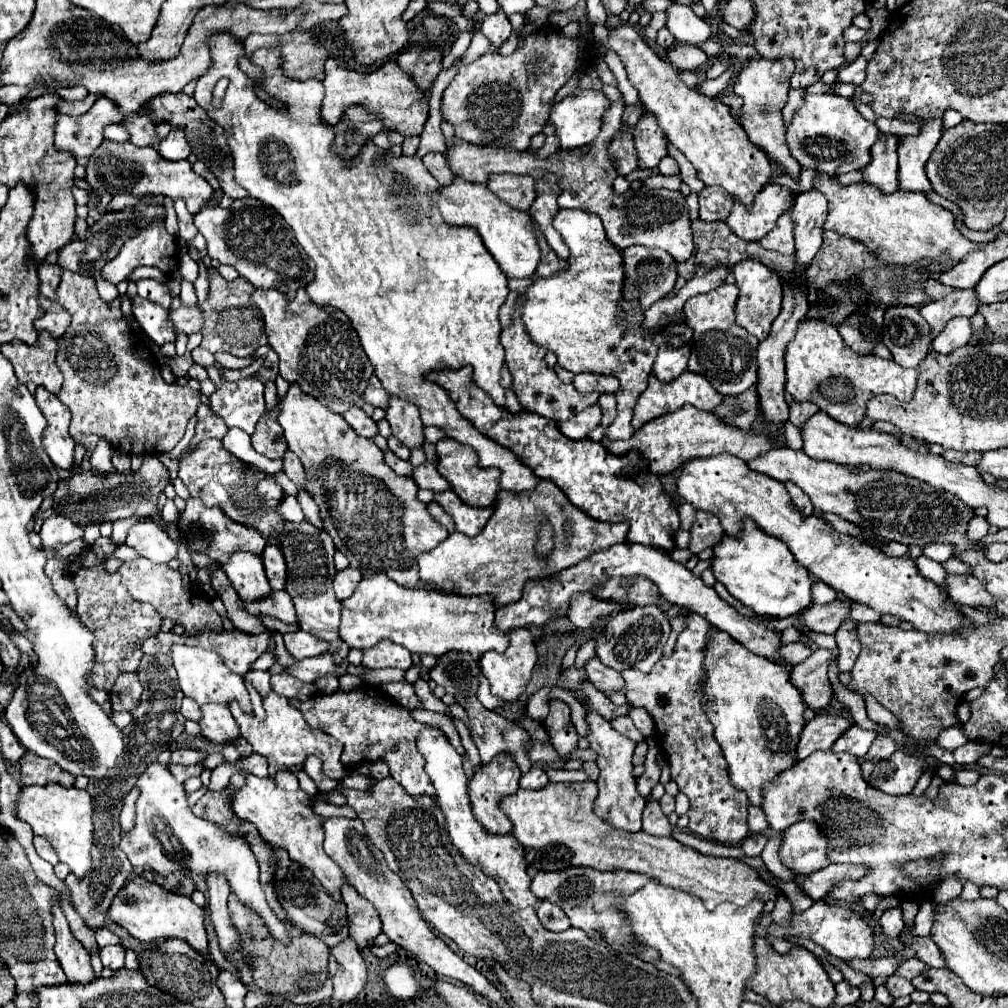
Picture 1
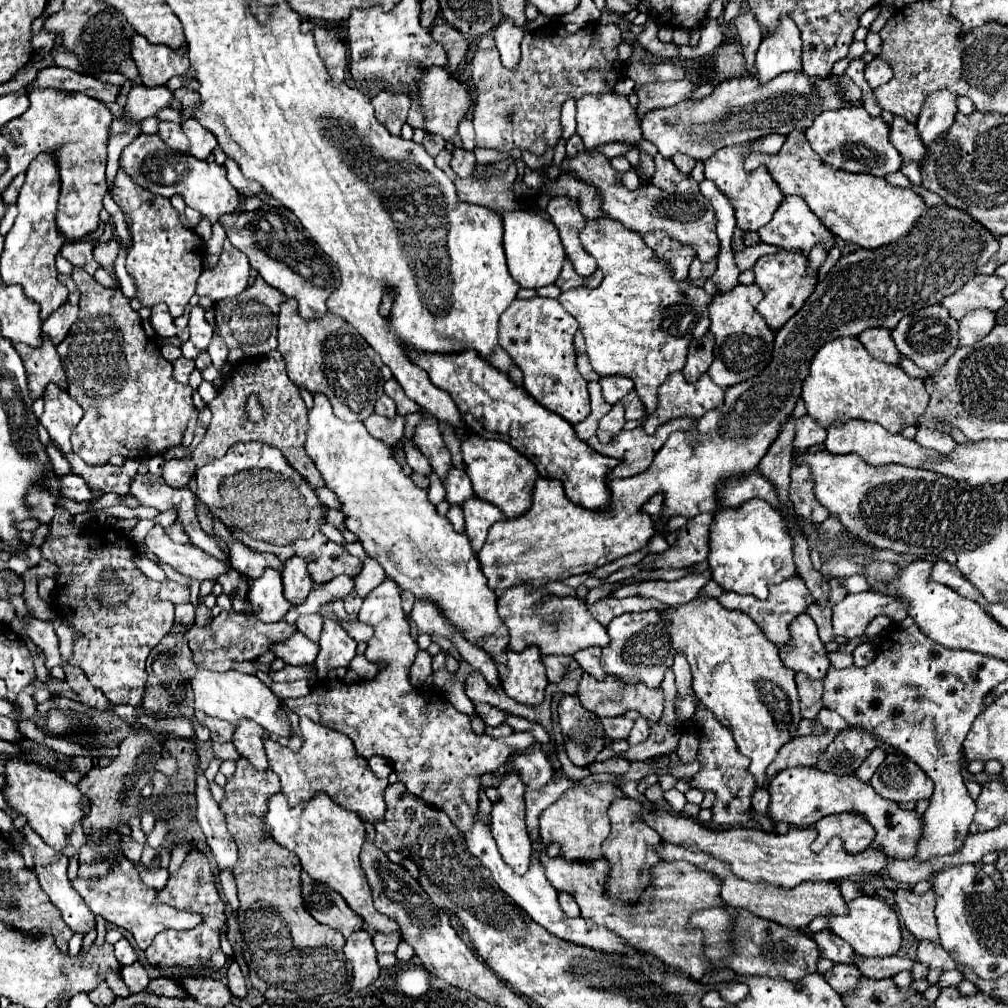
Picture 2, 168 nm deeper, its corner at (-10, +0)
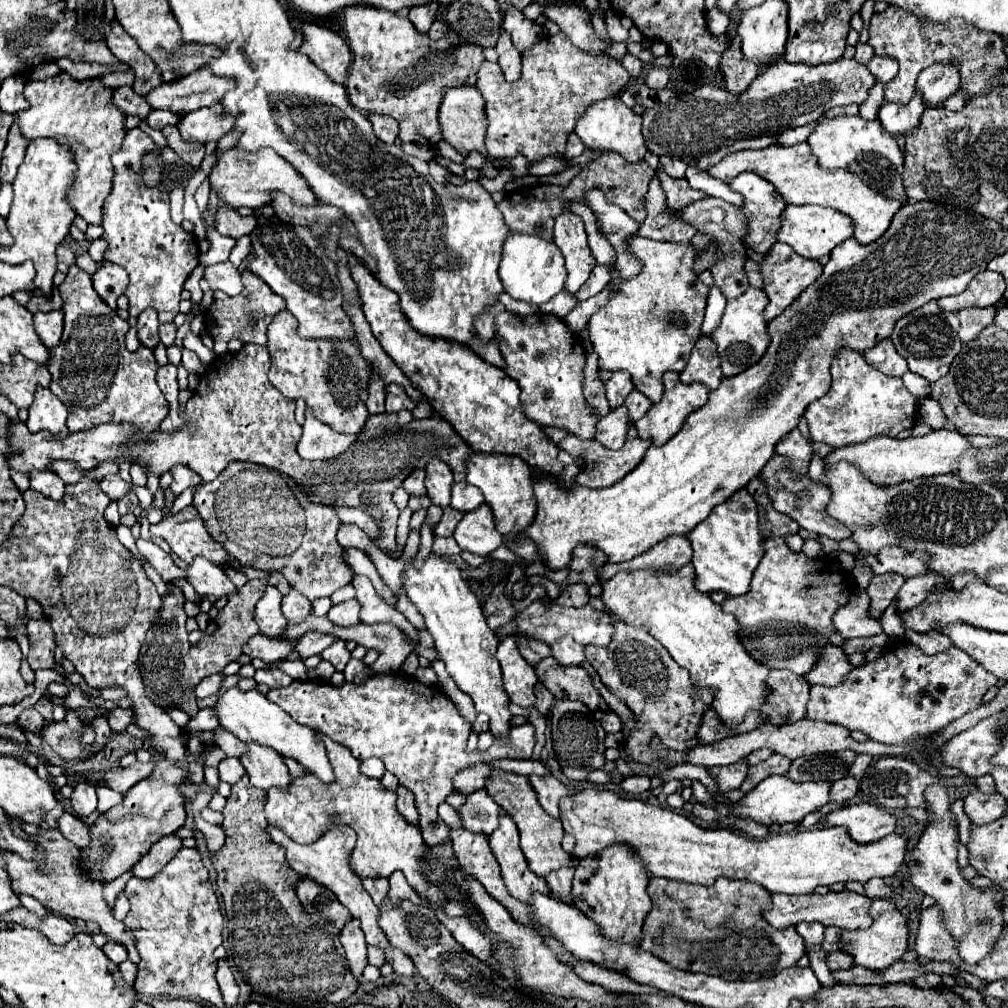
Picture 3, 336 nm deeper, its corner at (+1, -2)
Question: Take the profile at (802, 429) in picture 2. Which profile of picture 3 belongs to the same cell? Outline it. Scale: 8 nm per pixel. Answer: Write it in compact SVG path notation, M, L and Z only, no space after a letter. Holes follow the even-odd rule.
M797 428L779 440L775 450L777 450L777 454L791 458L791 462L795 462L795 466L803 466L803 470L807 470L811 454L813 454L811 442Z

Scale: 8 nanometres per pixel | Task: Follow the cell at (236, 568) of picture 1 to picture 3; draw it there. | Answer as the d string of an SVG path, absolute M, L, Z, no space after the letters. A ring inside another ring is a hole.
M267 586L261 600L255 606L255 622L259 624L261 634L281 638L283 626L287 624L281 612L281 592L273 586Z

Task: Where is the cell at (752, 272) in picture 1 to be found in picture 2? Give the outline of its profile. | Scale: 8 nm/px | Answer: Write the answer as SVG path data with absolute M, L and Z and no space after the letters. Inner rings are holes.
M784 250L784 252L776 252L776 254L766 254L756 262L754 274L756 274L756 284L764 292L764 300L756 308L766 318L768 326L774 332L778 328L782 328L782 324L790 316L794 316L798 312L798 308L802 308L802 304L806 302L806 298L810 296L810 292L814 290L814 286L818 282L818 272L810 268L808 258L802 252Z

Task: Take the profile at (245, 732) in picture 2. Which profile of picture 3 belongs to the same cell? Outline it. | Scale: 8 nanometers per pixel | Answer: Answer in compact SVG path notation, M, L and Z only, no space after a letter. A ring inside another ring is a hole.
M245 742L245 746L247 752L239 760L245 766L253 786L263 790L269 790L271 786L279 788L289 786L291 776L287 772L287 766L283 764L283 758L275 750L259 742Z

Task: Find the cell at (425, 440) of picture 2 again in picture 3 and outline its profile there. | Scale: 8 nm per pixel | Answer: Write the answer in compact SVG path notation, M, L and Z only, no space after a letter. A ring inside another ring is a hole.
M431 458L429 464L425 466L425 488L427 488L427 494L431 498L433 504L445 508L449 506L449 500L451 500L451 482L453 482L453 472L451 468L439 460L439 458Z

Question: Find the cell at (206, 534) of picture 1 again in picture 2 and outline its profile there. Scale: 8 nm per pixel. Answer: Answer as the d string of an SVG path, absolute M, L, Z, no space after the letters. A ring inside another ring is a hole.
M216 518L214 520L214 532L216 536L220 536L228 548L230 548L230 562L232 568L236 568L242 574L248 574L252 578L262 576L262 572L266 568L274 568L278 572L282 572L282 562L274 556L274 554L260 554L260 552L252 552L250 548L246 548L242 542L238 542L232 532Z

